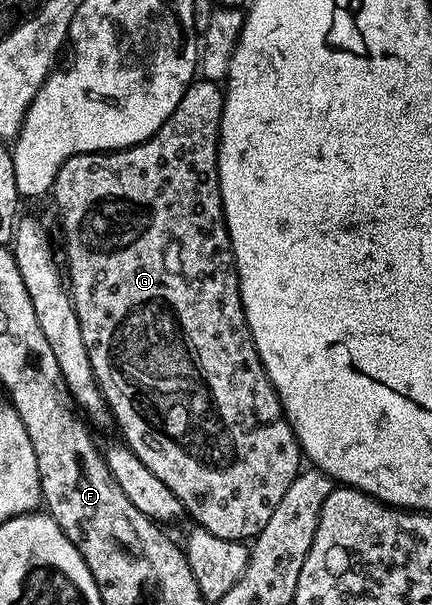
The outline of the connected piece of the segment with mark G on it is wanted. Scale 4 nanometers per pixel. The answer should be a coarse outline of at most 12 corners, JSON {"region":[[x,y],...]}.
{"region":[[224,92],[58,169],[119,438],[214,537],[302,470],[218,185]]}

